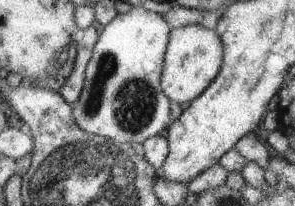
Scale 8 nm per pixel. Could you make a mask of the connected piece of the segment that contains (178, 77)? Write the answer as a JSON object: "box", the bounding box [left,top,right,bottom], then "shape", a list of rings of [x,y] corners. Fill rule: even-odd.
{"box":[160,24,224,106],"shape":[[[190,24],[170,30],[170,39],[164,54],[164,67],[160,76],[163,94],[170,101],[186,106],[203,94],[215,80],[224,59],[224,44],[221,35],[214,28]]]}

